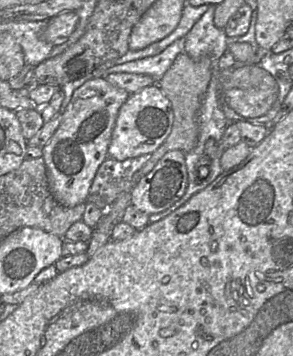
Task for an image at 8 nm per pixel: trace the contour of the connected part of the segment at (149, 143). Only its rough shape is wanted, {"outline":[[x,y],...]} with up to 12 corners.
{"outline":[[157,84],[120,107],[108,157],[153,153],[173,124]]}

